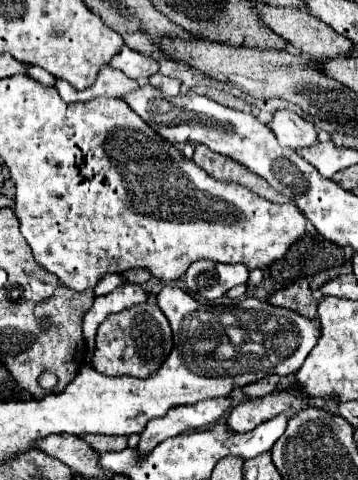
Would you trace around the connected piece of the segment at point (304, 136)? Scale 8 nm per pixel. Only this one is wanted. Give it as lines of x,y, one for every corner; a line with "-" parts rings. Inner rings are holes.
278,110
268,124
272,132
276,134
278,142
282,146
288,146
292,150
312,146
316,142
316,128
312,122
300,118
292,110

